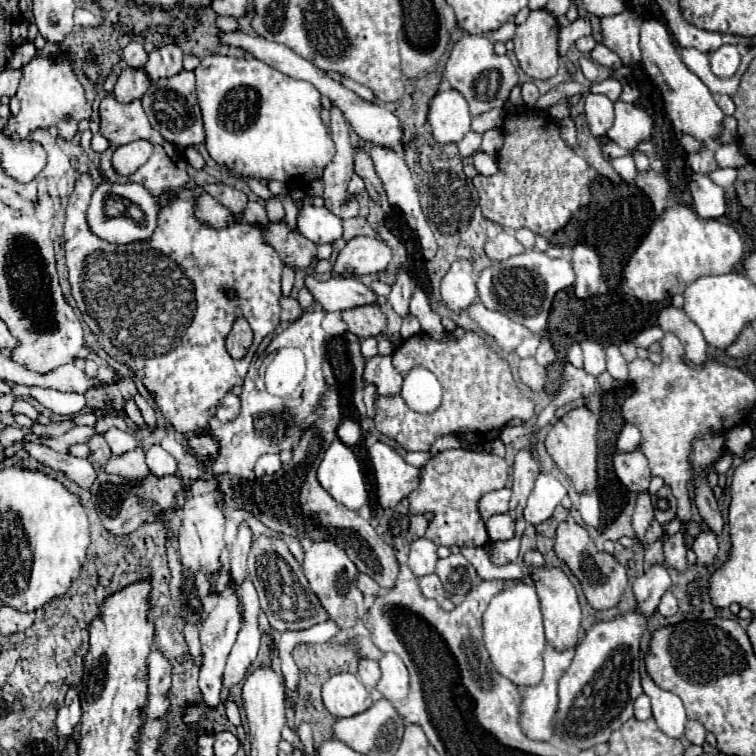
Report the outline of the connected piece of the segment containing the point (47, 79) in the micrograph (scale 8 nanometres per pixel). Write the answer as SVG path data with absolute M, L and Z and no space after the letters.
M35 57L31 63L27 63L21 69L23 69L23 79L17 89L21 111L9 119L3 133L15 139L23 139L23 137L29 137L29 133L37 127L57 125L59 135L65 139L71 139L77 133L77 123L81 119L91 117L91 105L87 103L83 87L73 73L73 65L67 63L65 59L61 63L55 63L53 59Z

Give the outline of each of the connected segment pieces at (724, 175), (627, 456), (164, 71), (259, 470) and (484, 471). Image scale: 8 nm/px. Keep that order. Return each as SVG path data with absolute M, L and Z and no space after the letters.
M717 169L717 171L709 173L709 179L719 187L731 187L737 179L737 171L735 169Z
M641 451L617 453L613 457L613 467L615 467L615 473L617 473L619 481L623 483L623 487L627 487L631 493L639 495L649 489L651 473L649 473L647 459Z
M175 43L161 45L149 53L149 61L145 65L145 71L151 79L157 77L171 77L183 69L183 51Z
M263 455L259 457L259 461L255 463L255 475L263 477L263 475L273 475L281 469L281 461L279 455Z
M467 449L441 451L421 469L419 487L407 497L411 513L433 513L425 539L445 547L483 547L489 543L485 523L477 511L479 499L507 485L507 463L493 453L473 453Z

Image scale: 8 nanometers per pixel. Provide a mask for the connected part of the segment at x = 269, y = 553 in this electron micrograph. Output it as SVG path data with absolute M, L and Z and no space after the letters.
M261 535L253 541L249 551L249 575L259 593L261 609L275 631L301 631L329 619L315 593L309 589L301 565L295 561L283 539Z

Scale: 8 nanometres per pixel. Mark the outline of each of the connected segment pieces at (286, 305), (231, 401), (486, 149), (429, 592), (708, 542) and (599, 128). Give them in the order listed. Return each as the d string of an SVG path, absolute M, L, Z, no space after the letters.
M283 297L281 307L283 307L281 321L295 321L301 315L301 305L295 297Z
M227 393L227 395L223 397L219 409L217 409L217 419L219 419L221 423L229 423L229 421L233 421L233 419L239 415L239 411L241 411L239 397L233 395L233 393Z
M491 129L483 135L483 143L479 147L483 153L489 153L491 157L497 157L497 151L501 149L501 131L499 129Z
M435 573L421 577L421 579L419 579L419 585L421 585L421 591L423 591L425 597L435 599L435 597L439 597L439 595L445 595L445 597L449 595L449 593L443 589L443 585L441 585L441 581L439 581L439 577L437 577Z
M705 529L697 535L695 543L693 543L693 551L697 555L697 565L699 567L709 567L713 565L715 557L717 557L717 537L713 531Z
M599 93L585 95L585 117L589 129L595 137L605 137L607 129L613 125L613 101Z

